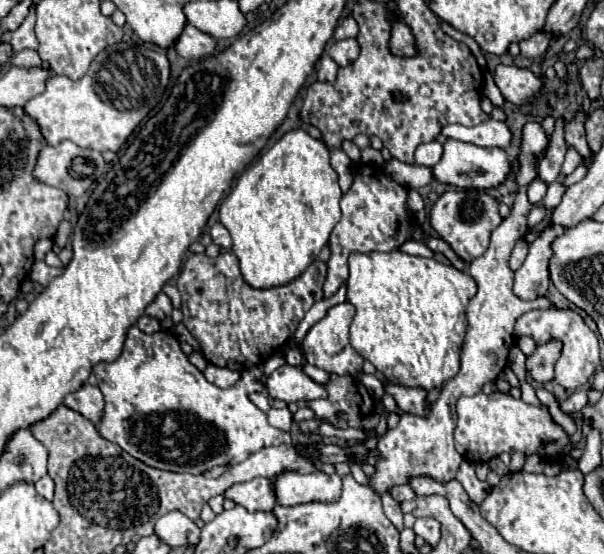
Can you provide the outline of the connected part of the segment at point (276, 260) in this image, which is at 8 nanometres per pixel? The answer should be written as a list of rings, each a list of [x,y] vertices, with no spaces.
[[[294,129],[272,145],[238,177],[230,195],[220,205],[220,223],[232,235],[232,251],[238,257],[244,281],[250,287],[268,289],[300,277],[304,269],[316,261],[320,249],[328,243],[330,231],[340,221],[340,197],[338,175],[330,167],[330,155],[322,141],[310,137],[304,129]]]

